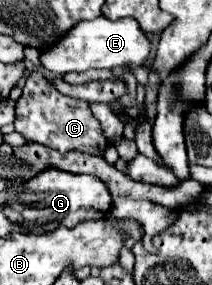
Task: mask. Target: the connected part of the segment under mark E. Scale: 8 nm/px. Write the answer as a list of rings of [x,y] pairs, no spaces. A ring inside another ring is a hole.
[[[99,16],[89,22],[77,24],[69,36],[55,42],[53,46],[41,52],[41,64],[45,70],[53,74],[67,74],[67,72],[85,72],[89,68],[115,68],[115,66],[143,66],[151,52],[151,42],[147,40],[145,32],[137,26],[133,18],[125,20],[109,20]]]

